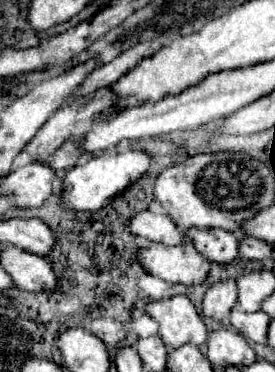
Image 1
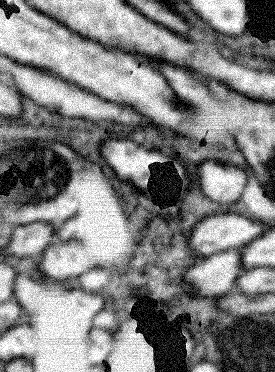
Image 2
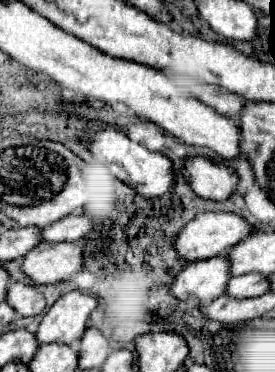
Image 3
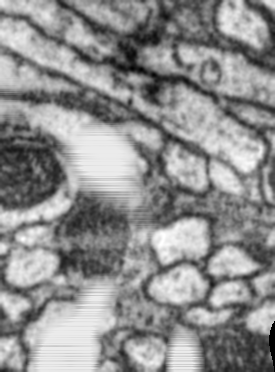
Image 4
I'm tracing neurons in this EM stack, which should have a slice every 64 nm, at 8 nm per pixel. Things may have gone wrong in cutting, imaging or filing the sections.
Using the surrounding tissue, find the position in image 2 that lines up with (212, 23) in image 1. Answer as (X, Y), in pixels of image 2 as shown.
(57, 14)

